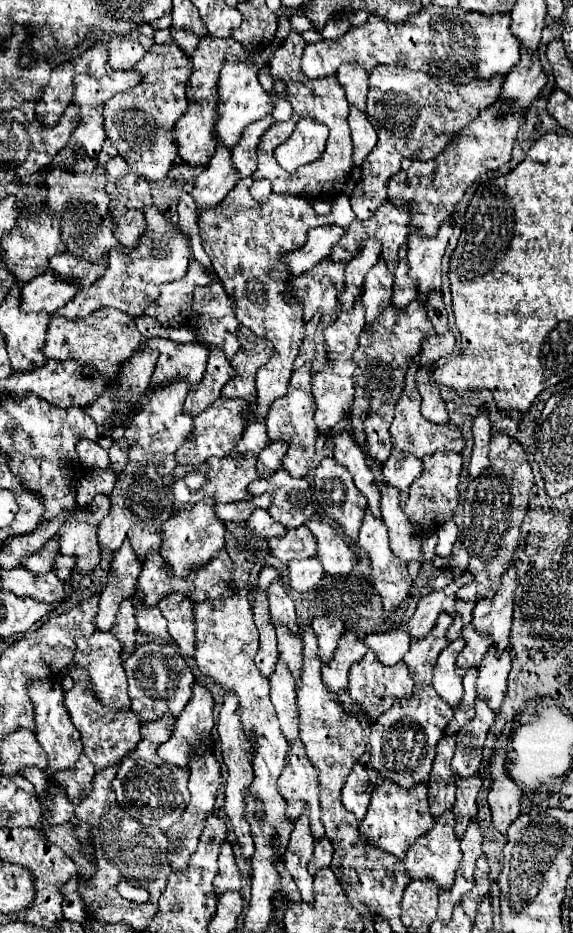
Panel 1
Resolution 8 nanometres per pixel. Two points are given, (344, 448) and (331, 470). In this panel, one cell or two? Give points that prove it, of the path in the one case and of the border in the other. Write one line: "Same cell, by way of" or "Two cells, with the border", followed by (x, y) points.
Two cells, with the border (331, 455), (336, 459), (336, 462), (339, 462), (350, 471), (356, 488), (367, 499), (367, 507)

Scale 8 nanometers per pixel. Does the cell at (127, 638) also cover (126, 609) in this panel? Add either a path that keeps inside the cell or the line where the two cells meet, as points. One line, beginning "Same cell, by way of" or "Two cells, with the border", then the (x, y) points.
Same cell, by way of (123, 624)

